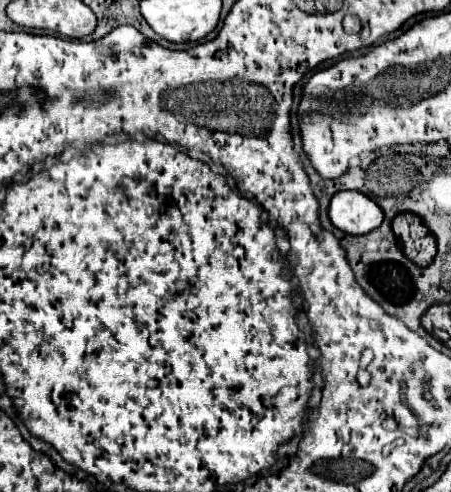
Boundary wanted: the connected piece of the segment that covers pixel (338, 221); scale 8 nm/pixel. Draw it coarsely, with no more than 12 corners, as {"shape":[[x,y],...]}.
{"shape":[[361,192],[329,202],[329,220],[345,234],[367,234],[381,208]]}

